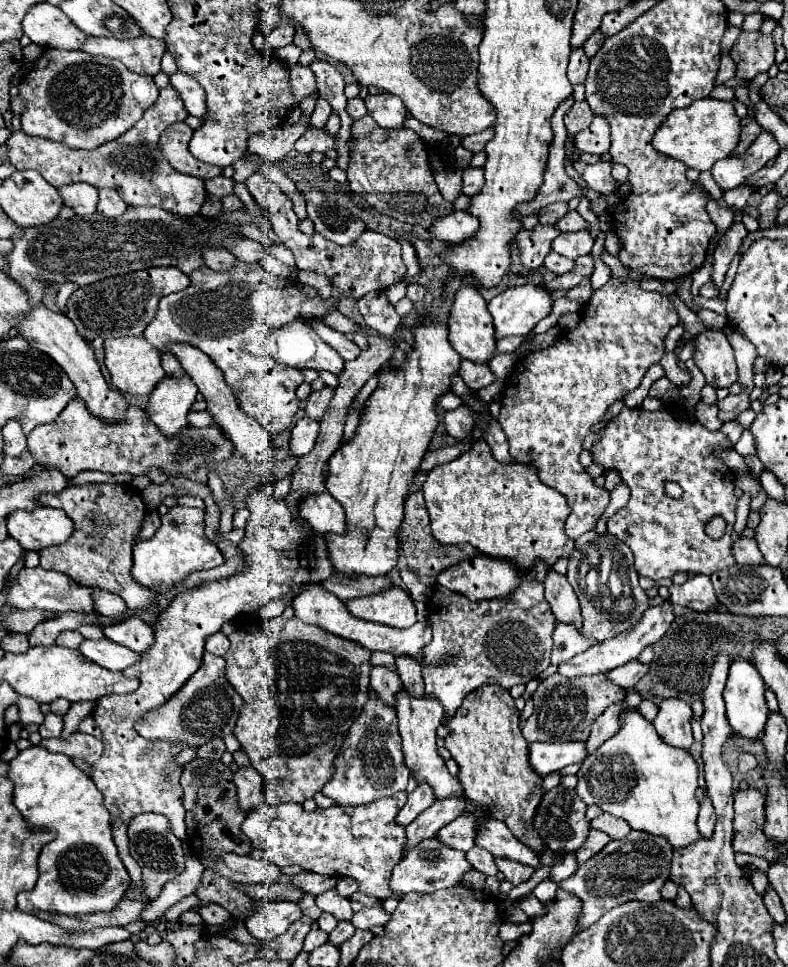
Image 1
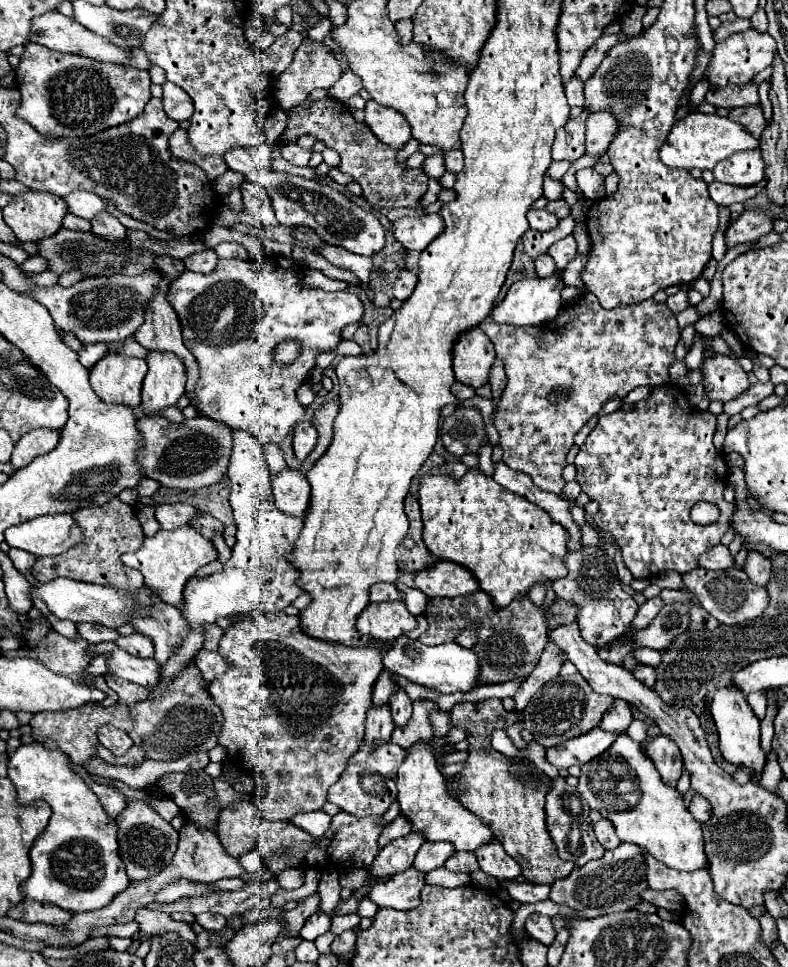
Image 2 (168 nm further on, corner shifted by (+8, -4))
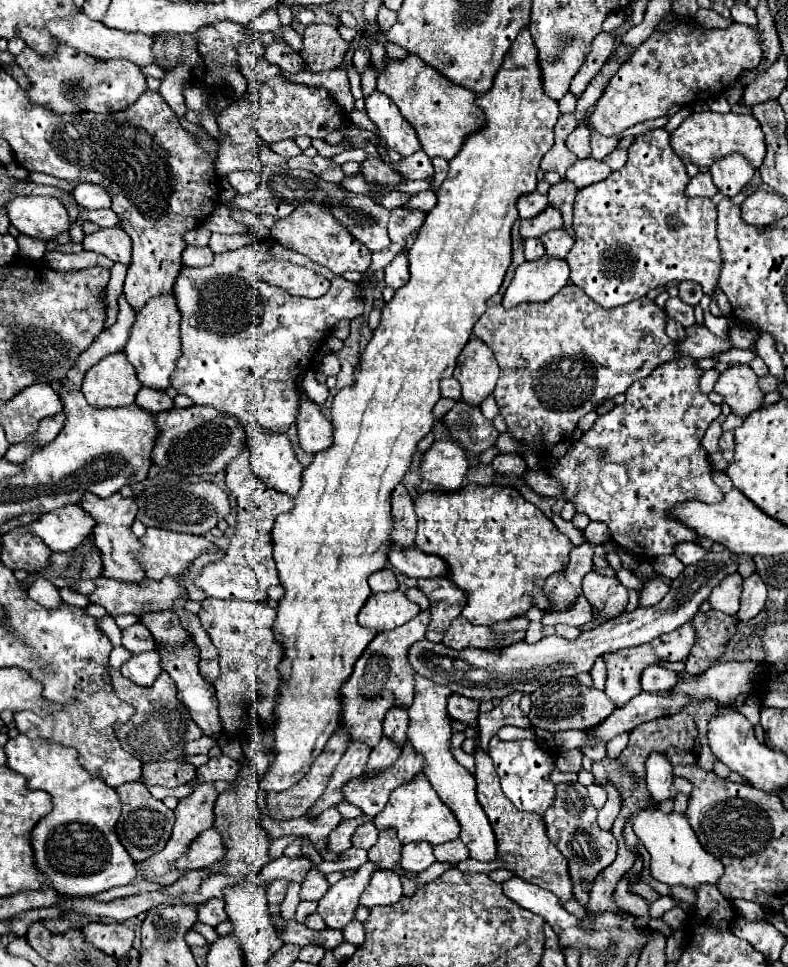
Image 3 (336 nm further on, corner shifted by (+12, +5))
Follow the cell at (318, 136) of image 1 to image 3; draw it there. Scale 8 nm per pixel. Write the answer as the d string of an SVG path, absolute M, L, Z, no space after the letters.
M294 140L276 142L276 144L272 144L270 148L272 148L276 154L280 154L280 156L298 156L298 154L302 154L302 150L298 148L298 144L296 144Z

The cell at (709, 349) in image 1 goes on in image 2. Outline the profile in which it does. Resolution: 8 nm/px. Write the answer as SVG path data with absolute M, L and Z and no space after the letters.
M716 353L714 357L708 357L704 361L702 371L706 395L712 401L732 401L750 387L748 373L738 365L734 357Z

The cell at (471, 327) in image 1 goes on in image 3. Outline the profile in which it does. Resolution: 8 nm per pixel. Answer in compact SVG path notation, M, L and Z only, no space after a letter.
M470 338L458 356L454 378L462 386L462 400L478 406L486 396L490 396L498 380L498 364L494 360L494 352L478 338Z

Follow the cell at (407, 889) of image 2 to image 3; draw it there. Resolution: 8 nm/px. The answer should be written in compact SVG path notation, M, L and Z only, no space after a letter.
M378 870L366 892L360 896L360 904L366 908L372 906L388 906L388 904L396 904L402 898L402 882L400 876L396 872L388 872L388 870Z

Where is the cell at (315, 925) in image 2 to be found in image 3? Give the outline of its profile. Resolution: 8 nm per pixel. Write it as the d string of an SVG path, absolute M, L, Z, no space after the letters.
M300 902L298 904L298 910L296 910L296 922L306 922L306 918L310 916L310 914L314 914L316 912L316 902Z

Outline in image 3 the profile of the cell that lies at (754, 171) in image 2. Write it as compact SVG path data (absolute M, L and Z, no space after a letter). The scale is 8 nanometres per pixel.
M730 154L716 160L716 164L712 164L710 168L710 174L718 190L732 198L754 178L756 168L748 160L744 160L742 154Z

